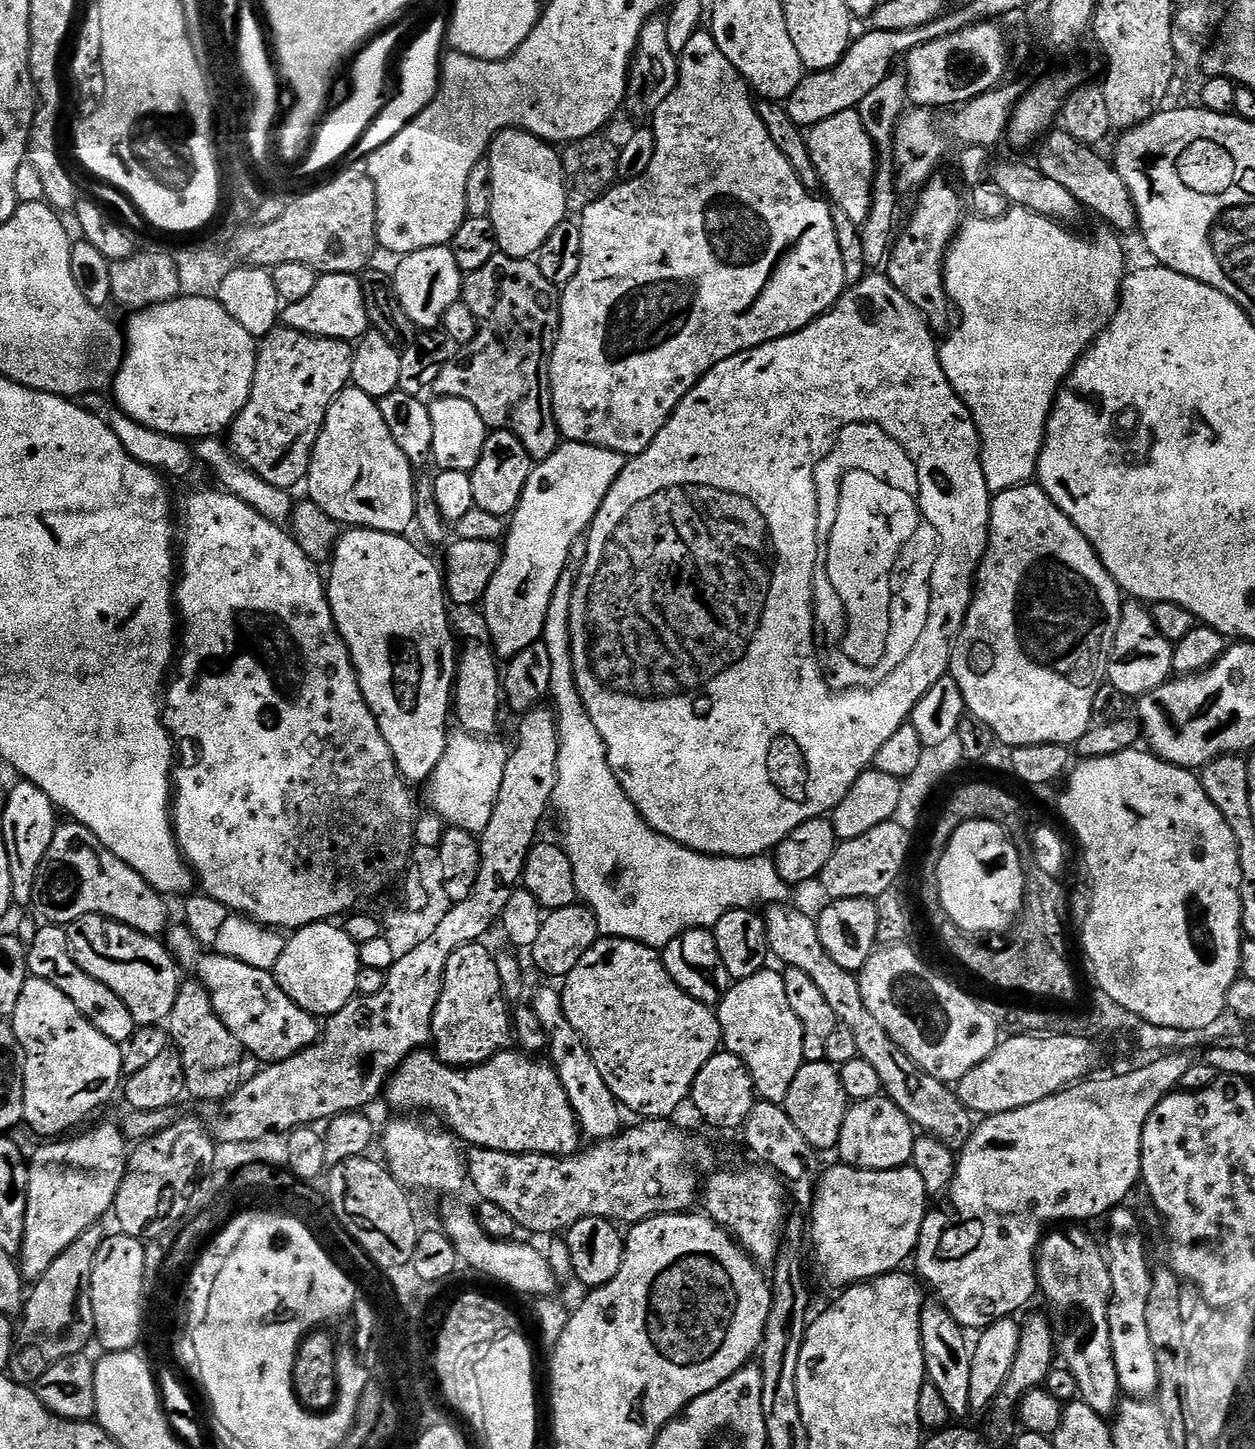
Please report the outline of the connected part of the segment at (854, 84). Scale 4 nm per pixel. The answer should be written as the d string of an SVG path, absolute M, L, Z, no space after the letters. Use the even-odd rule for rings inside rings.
M933 22L917 28L901 28L898 32L868 30L865 36L857 35L838 63L821 72L805 75L798 90L787 98L788 113L796 124L811 126L826 118L834 118L834 114L842 114L842 110L859 109L862 98L866 98L866 94L870 94L870 90L874 90L874 86L893 71L895 64L892 63L900 55L901 59L919 44L934 42L934 38L942 38L944 34L945 29Z

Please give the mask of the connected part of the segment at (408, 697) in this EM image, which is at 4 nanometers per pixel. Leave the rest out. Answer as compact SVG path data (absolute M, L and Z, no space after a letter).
M349 527L336 541L336 549L332 552L330 569L332 573L326 576L326 591L328 594L328 604L332 608L332 621L336 623L336 630L343 638L344 644L348 647L348 654L352 658L352 665L356 667L356 677L360 679L360 689L364 695L368 709L376 716L378 726L382 730L382 738L386 738L386 746L394 754L396 769L400 771L401 777L413 785L423 785L429 781L432 772L436 770L439 759L446 750L447 740L450 735L448 720L450 724L450 705L452 702L452 686L454 683L454 673L456 671L456 661L458 659L458 644L452 641L454 628L450 623L450 608L446 603L446 580L442 575L442 568L435 564L424 552L419 552L414 545L408 541L407 535L386 534L385 532L375 532L369 528Z

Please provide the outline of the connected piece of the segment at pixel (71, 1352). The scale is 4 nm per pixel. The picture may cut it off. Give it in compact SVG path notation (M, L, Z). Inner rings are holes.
M95 1226L75 1238L62 1254L58 1254L50 1268L31 1285L24 1302L24 1311L18 1320L16 1341L6 1369L17 1384L35 1386L62 1358L79 1356L96 1335L94 1312L90 1302L90 1278L94 1270L94 1258L98 1258L98 1246L102 1246L106 1232Z

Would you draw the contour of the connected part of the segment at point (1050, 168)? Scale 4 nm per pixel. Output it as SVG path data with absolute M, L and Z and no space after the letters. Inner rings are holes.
M1052 130L1039 141L1040 160L1038 167L1046 178L1054 178L1061 186L1066 186L1070 194L1079 202L1081 209L1093 212L1104 219L1103 223L1117 233L1125 234L1137 227L1136 207L1132 204L1130 190L1126 190L1126 182L1116 172L1113 161L1099 156L1095 147L1087 147L1065 130Z

